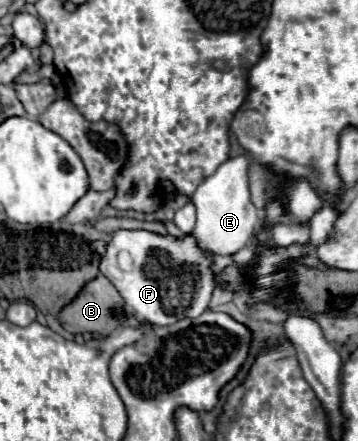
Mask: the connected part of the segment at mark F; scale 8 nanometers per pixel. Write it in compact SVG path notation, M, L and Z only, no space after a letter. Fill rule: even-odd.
M118 229L112 233L110 241L106 243L106 251L100 255L100 273L106 275L110 279L110 283L118 289L118 293L122 295L124 303L142 319L146 319L152 325L172 325L184 317L198 317L200 313L204 313L208 309L212 291L216 289L216 281L214 281L214 271L212 271L212 259L214 255L202 247L198 247L196 237L192 233L184 235L182 239L172 237L172 235L158 235L152 231L144 231L144 229ZM152 251L166 251L168 253L168 263L170 265L178 265L178 267L186 267L192 277L188 277L188 281L166 281L166 259L160 261L160 267L156 267L158 271L154 271L152 267L148 269L150 263L150 253Z

